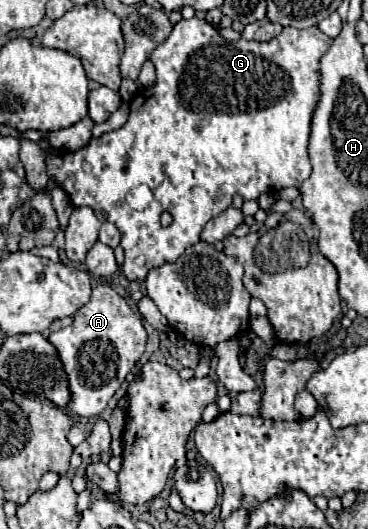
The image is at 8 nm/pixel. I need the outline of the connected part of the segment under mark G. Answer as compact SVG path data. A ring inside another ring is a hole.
M199 18L181 20L173 26L167 40L153 50L151 62L153 64L157 62L155 64L157 66L157 84L153 84L153 88L147 88L147 90L141 90L141 92L135 94L135 98L131 100L129 120L125 122L123 128L107 132L101 138L91 138L91 142L77 152L67 152L67 154L57 154L57 156L45 154L49 174L55 176L57 182L63 186L63 190L69 194L73 206L93 208L93 212L97 214L99 220L105 220L105 216L109 214L109 222L113 222L119 228L121 246L125 250L125 262L123 262L121 270L127 276L127 280L143 280L151 268L161 266L163 262L175 262L187 248L191 248L193 244L199 242L199 234L201 234L203 226L209 222L209 218L219 216L231 204L231 198L235 194L241 194L247 200L257 200L263 192L275 192L275 190L289 188L289 186L299 188L301 182L309 178L311 162L308 157L307 140L309 140L309 122L311 122L313 106L317 102L319 58L329 50L332 43L333 40L329 36L325 36L317 26L302 30L283 28L283 32L279 36L275 36L271 42L249 42L249 40L225 42L225 38L221 38L209 22L199 20ZM141 185L146 185L153 190L154 199L149 208L138 211L127 204L126 196L133 188ZM163 210L169 210L173 214L173 224L167 226L167 228L163 228L161 222L159 222L159 216L161 216Z

